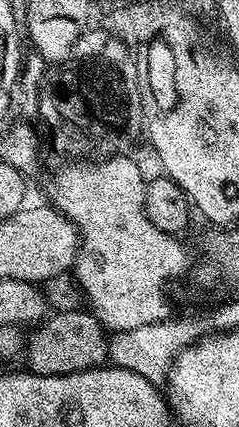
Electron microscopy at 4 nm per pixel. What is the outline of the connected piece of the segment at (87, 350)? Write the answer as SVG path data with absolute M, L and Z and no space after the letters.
M79 310L57 311L41 321L25 339L22 358L25 358L27 371L32 374L66 375L70 372L91 370L101 366L108 357L108 336L91 311Z

